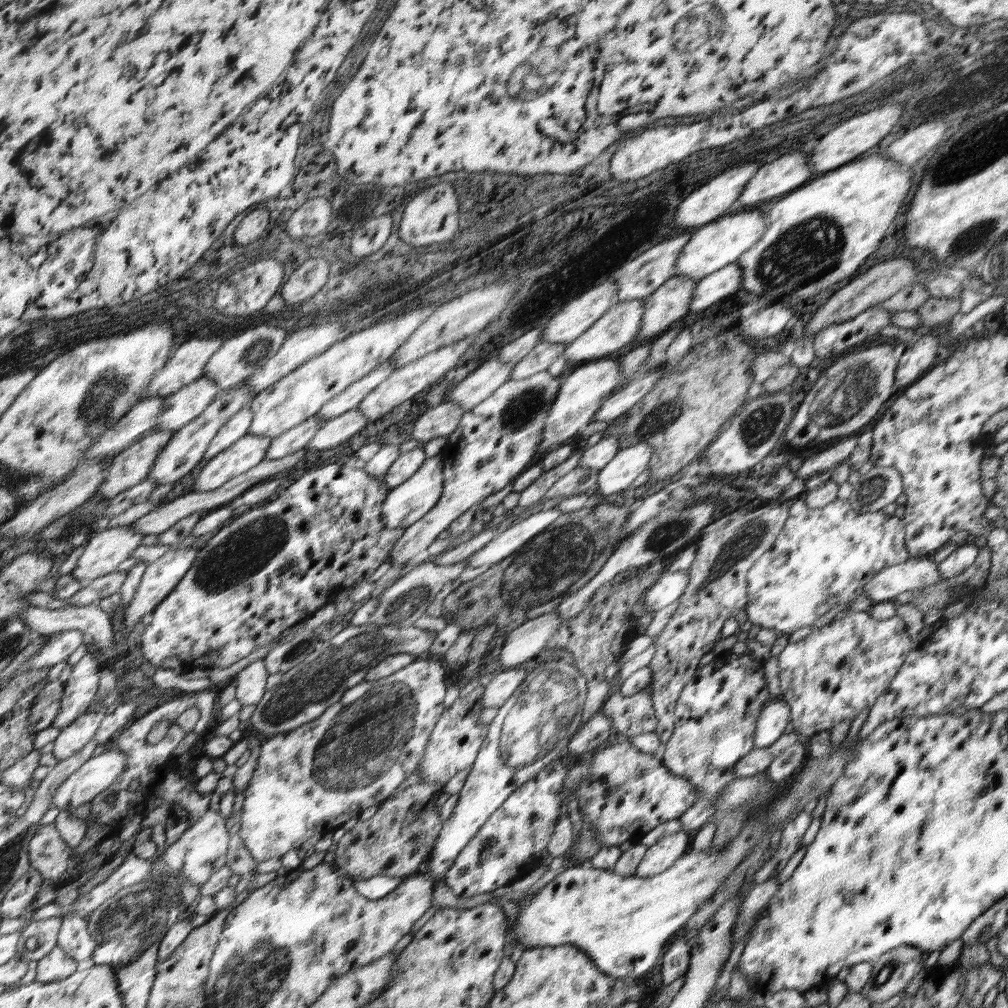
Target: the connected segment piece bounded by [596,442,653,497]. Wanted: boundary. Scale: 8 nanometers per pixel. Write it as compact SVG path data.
M646 442L619 450L597 474L596 497L610 496L630 487L645 468L653 448Z

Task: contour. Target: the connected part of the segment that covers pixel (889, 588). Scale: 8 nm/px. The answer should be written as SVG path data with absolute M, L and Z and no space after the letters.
M932 555L915 559L908 559L902 564L886 567L884 570L872 575L863 590L863 594L870 597L873 603L884 601L894 601L898 595L911 592L915 588L923 589L940 581L948 581L949 578L943 578L938 572L937 564L934 563Z

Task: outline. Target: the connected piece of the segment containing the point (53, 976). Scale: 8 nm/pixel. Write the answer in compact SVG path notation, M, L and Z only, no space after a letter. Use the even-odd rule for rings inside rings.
M58 945L48 955L37 961L36 982L54 982L72 976L78 970L77 960Z

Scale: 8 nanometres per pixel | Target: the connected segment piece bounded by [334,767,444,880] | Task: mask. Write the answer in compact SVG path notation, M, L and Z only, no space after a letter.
M418 767L406 777L405 782L400 784L390 798L386 798L378 808L374 808L372 814L365 816L352 829L347 831L337 844L335 863L340 870L352 880L366 880L374 876L392 876L392 878L408 877L408 874L416 872L424 860L428 858L430 850L433 849L440 832L444 827L441 814L438 814L436 800L444 790L444 784L426 784L420 781L421 772Z

